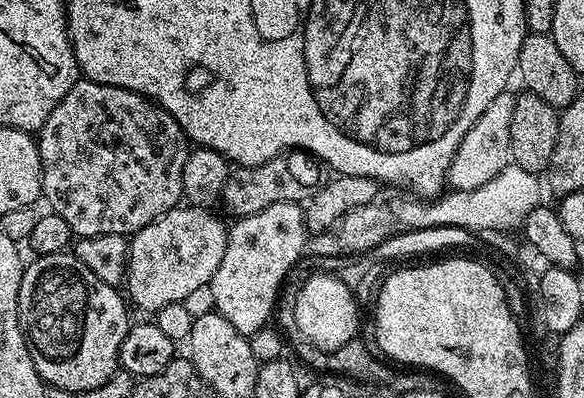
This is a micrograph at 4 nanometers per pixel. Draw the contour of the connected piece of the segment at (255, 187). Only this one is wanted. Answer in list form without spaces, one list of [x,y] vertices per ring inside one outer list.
[[[297,148],[280,153],[266,162],[261,162],[259,166],[238,166],[231,169],[224,184],[221,205],[226,205],[234,216],[243,218],[256,212],[264,212],[264,208],[272,208],[272,204],[305,203],[317,192],[319,186],[323,185],[321,169],[323,170],[323,167],[319,159]]]

